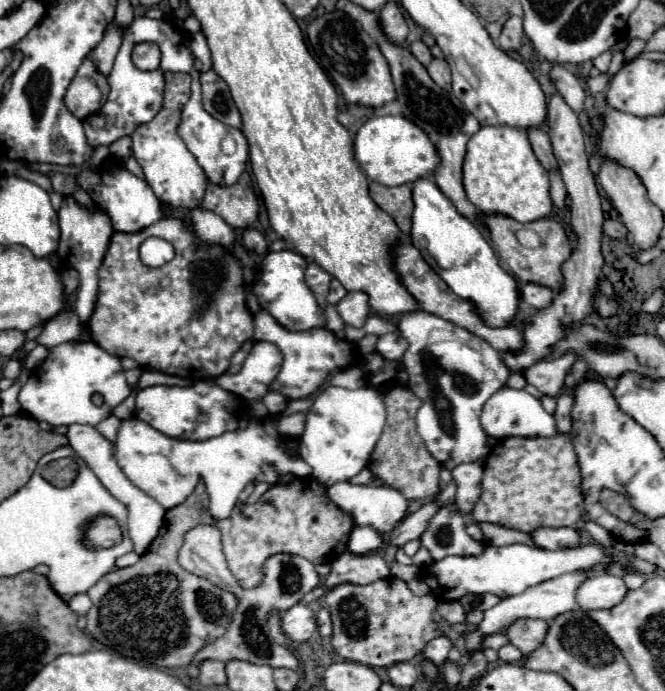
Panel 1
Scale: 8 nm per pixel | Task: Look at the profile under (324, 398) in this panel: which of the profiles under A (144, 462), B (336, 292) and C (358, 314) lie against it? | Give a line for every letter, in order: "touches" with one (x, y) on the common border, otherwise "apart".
A: touches (306, 462)
B: apart
C: apart

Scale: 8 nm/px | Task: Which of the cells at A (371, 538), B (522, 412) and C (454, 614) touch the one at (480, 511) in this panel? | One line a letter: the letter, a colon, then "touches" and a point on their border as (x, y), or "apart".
A: apart
B: touches (529, 437)
C: apart

